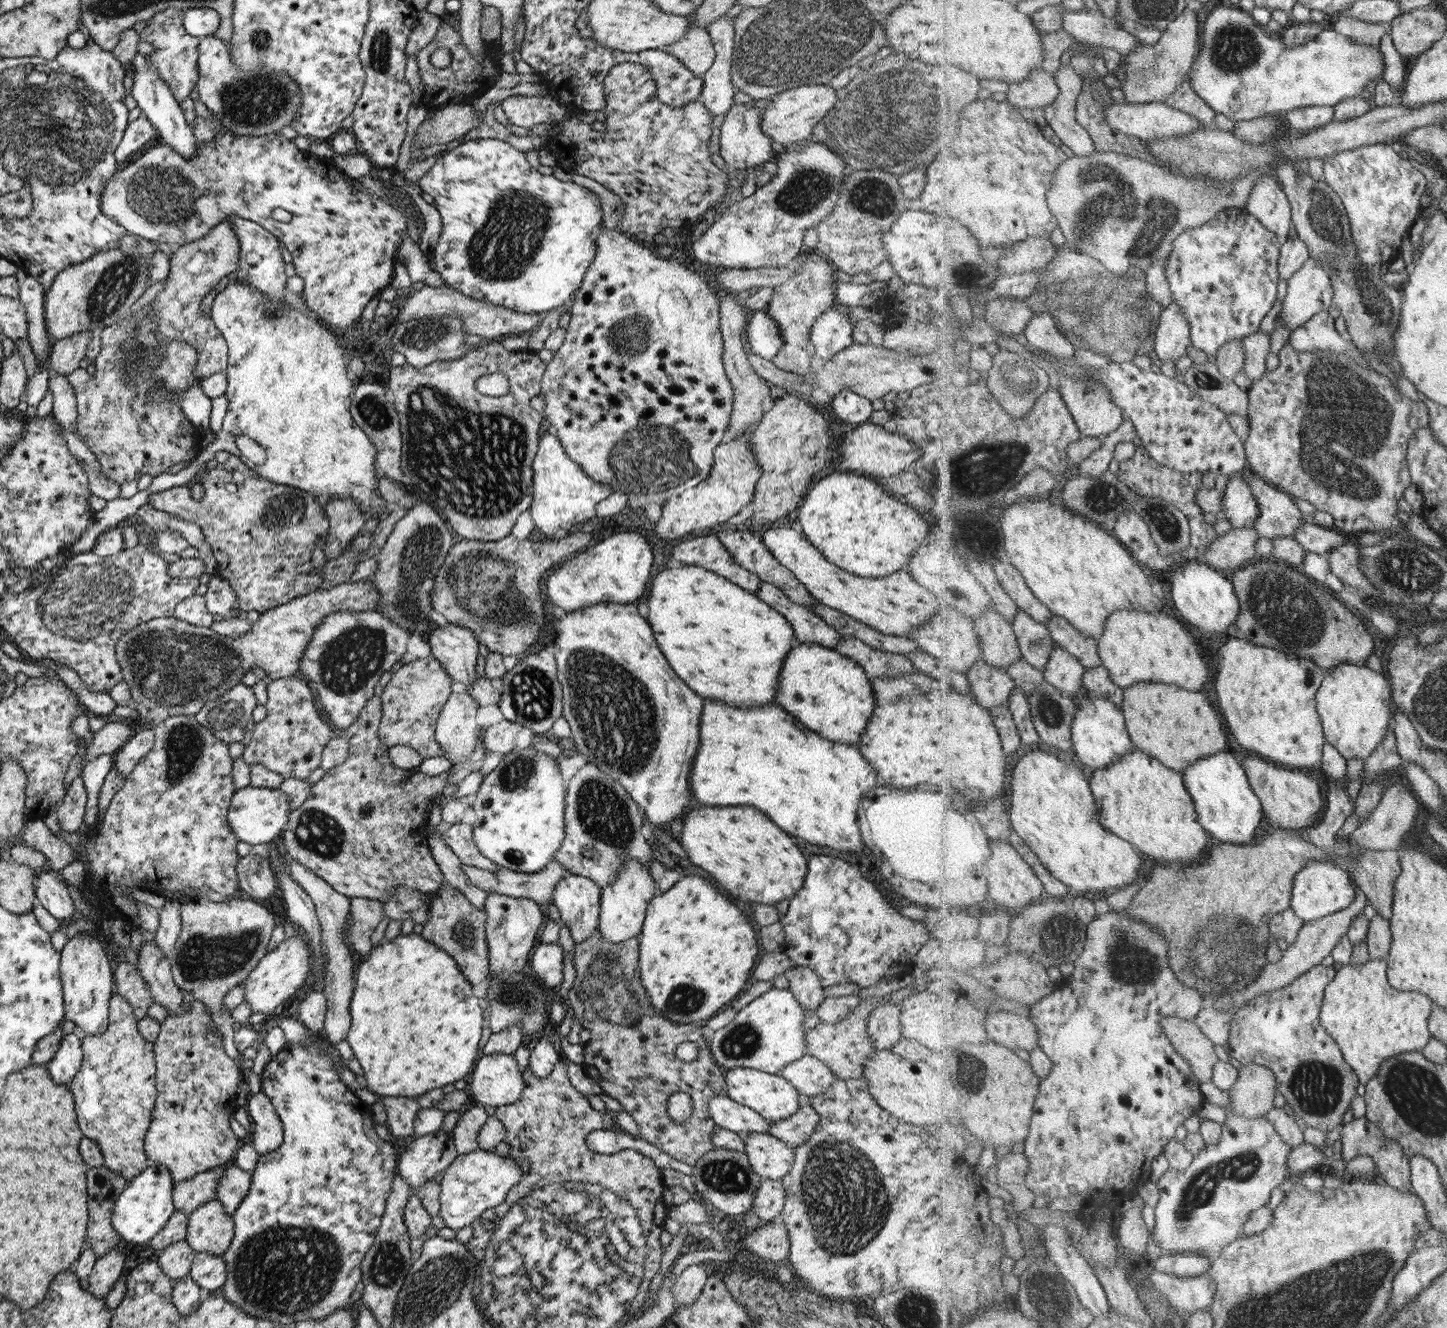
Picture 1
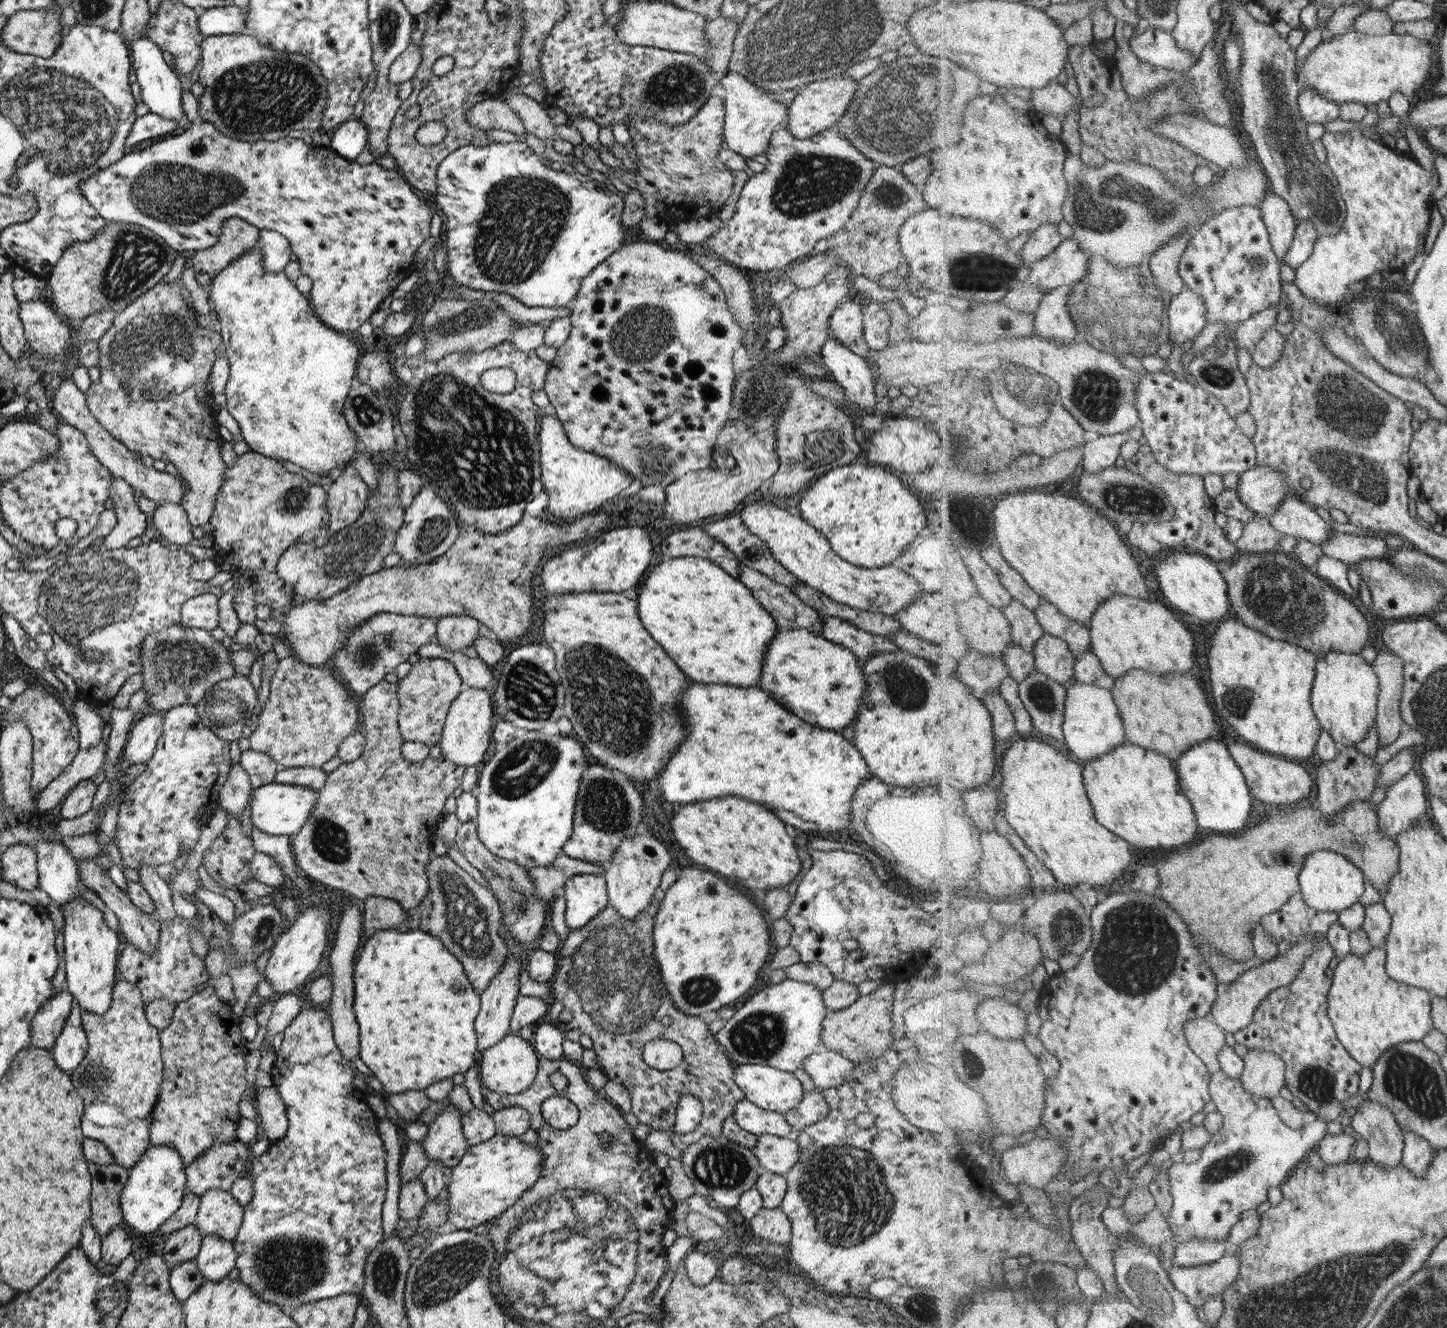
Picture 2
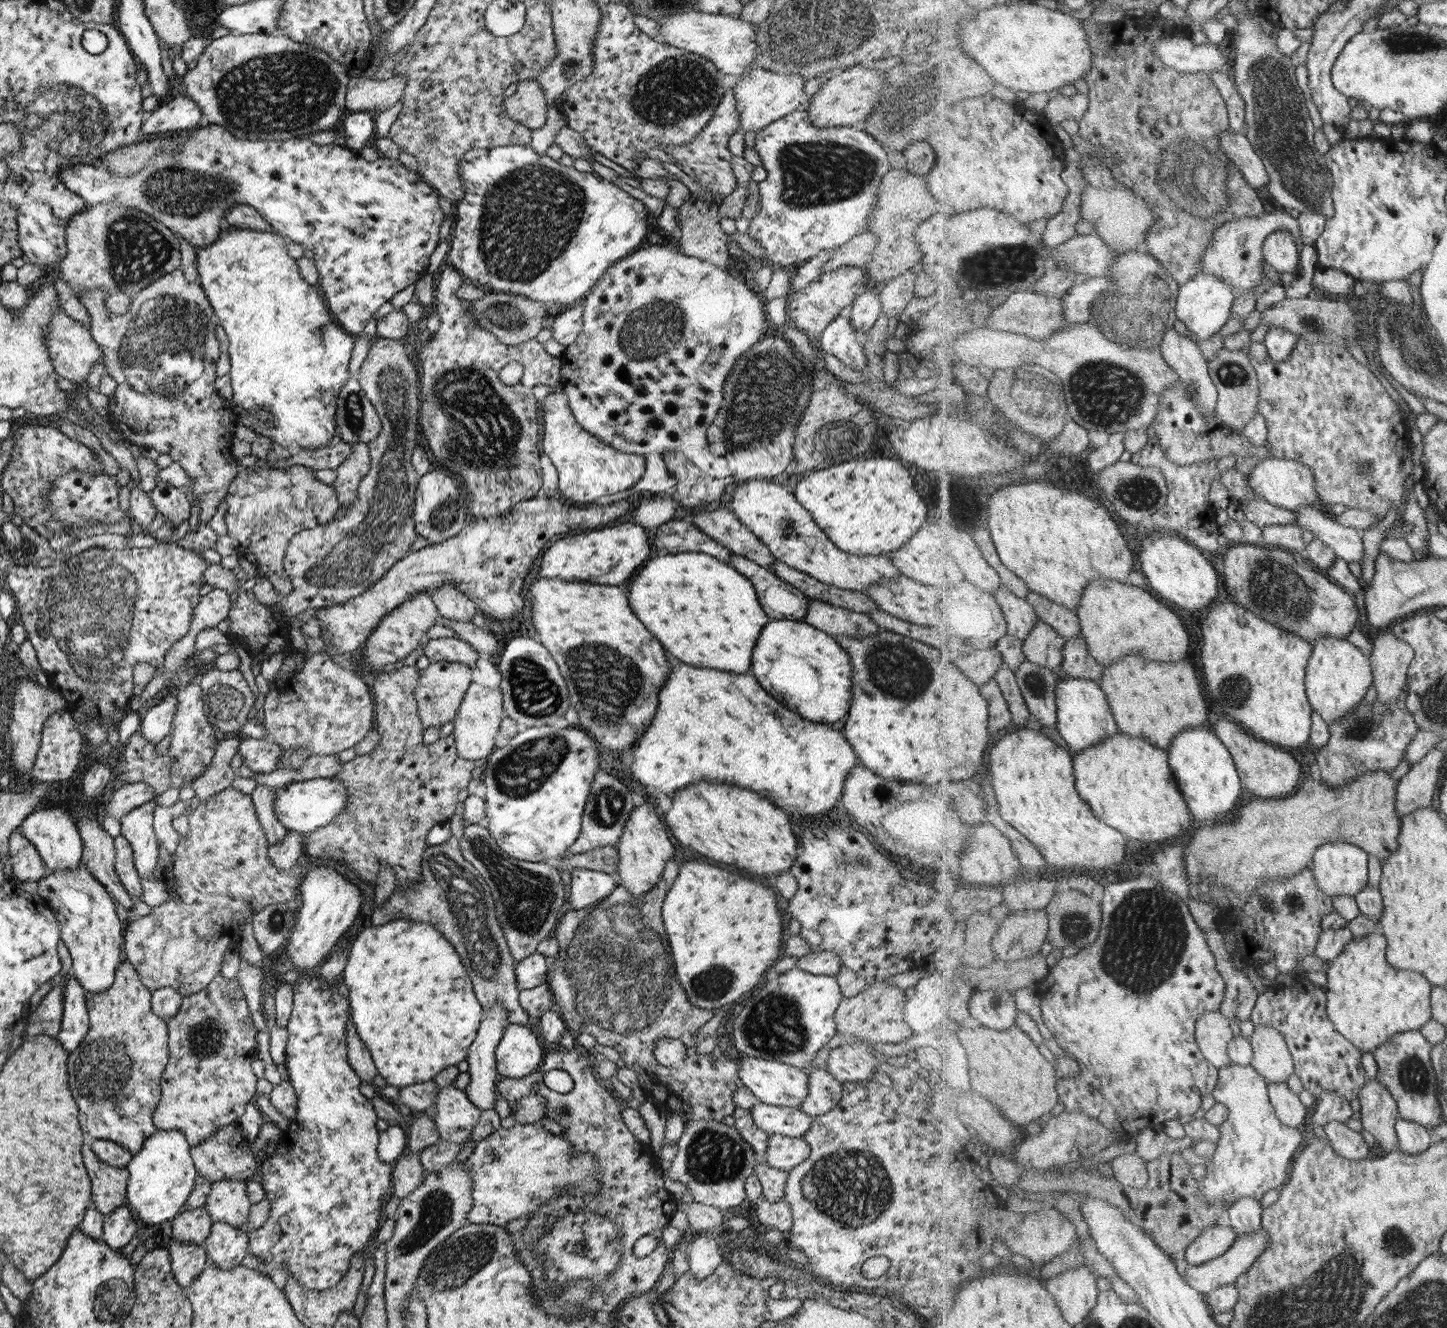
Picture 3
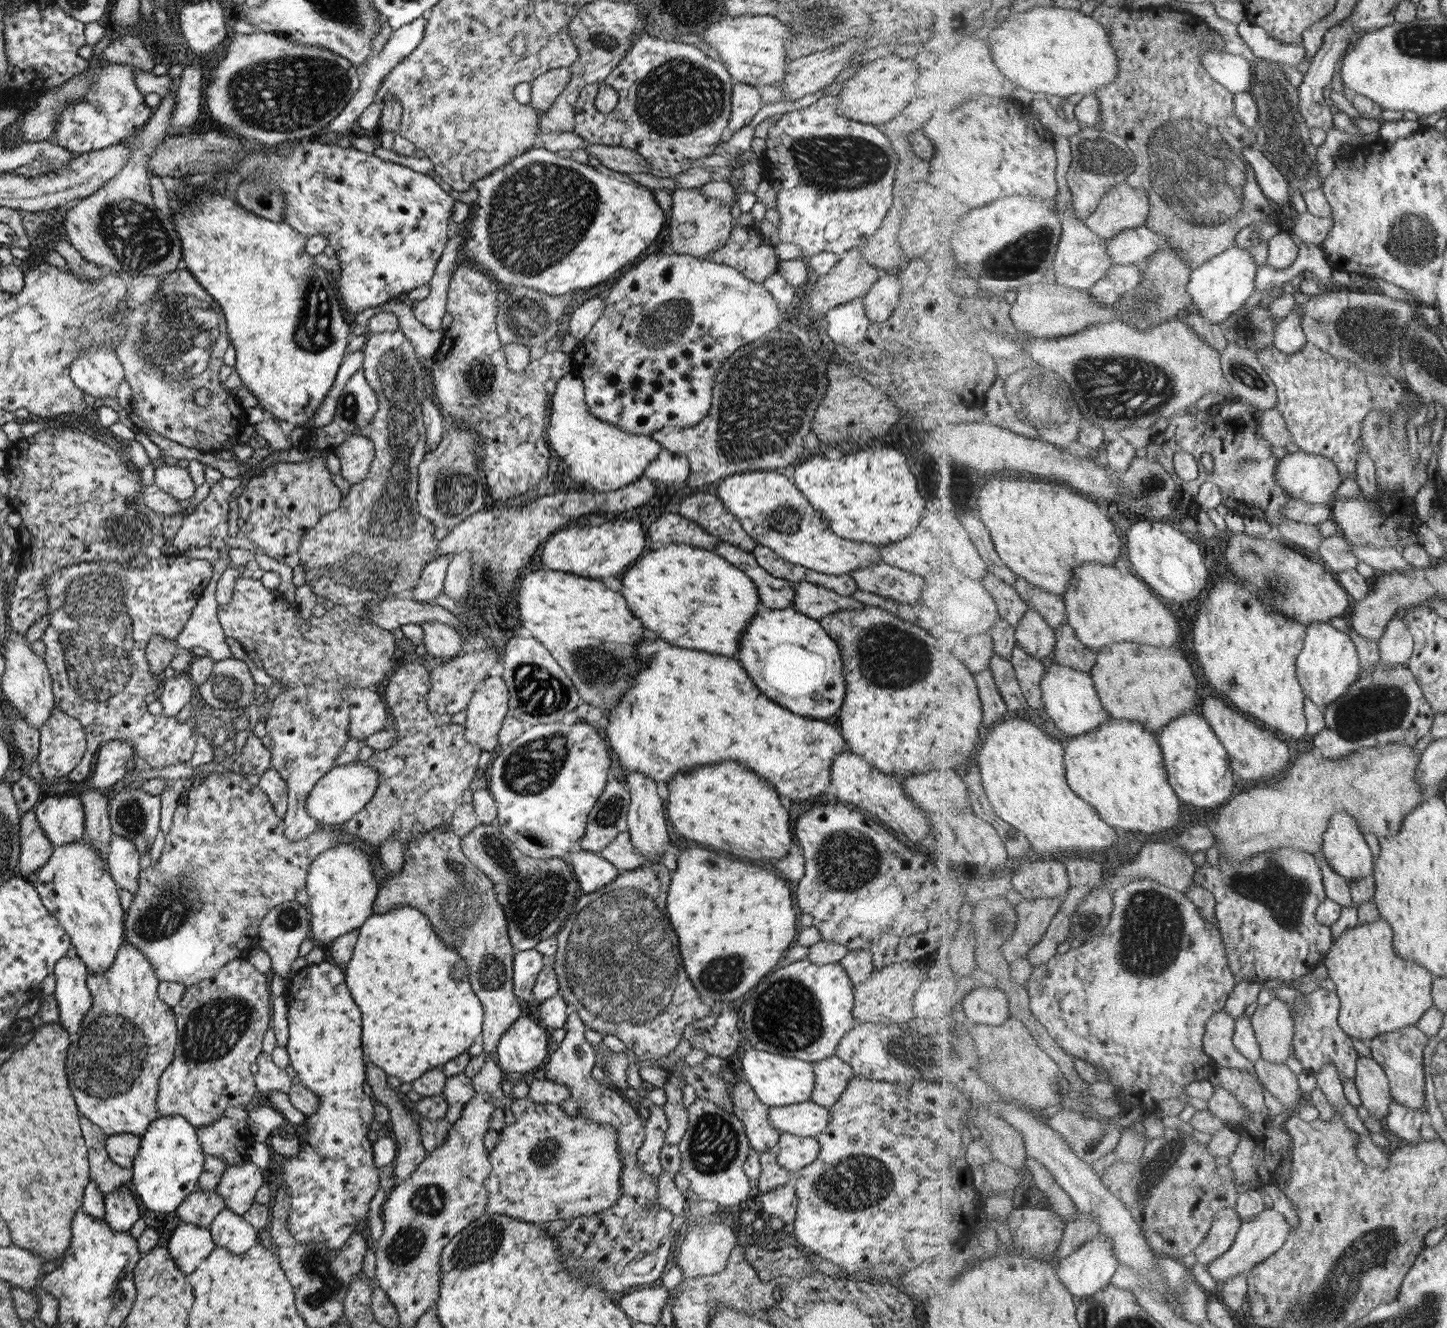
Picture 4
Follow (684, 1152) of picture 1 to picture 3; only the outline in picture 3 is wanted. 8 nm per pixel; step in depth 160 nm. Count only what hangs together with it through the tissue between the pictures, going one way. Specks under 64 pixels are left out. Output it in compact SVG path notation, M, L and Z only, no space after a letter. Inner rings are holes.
M660 878L651 890L634 897L630 895L630 892L623 885L616 885L616 887L600 901L594 902L587 908L576 910L576 914L581 914L580 923L573 934L573 915L575 913L564 909L561 914L560 921L555 930L554 938L557 941L558 951L549 960L549 966L547 974L545 976L546 985L552 994L553 1004L555 1008L559 1008L559 1018L563 1021L565 1030L572 1035L580 1035L582 1033L591 1035L596 1044L601 1046L607 1046L614 1049L624 1061L625 1067L636 1073L639 1080L639 1086L646 1100L650 1100L664 1113L669 1114L676 1112L681 1118L682 1123L688 1123L689 1121L699 1119L715 1119L716 1121L725 1121L729 1119L729 1116L736 1109L735 1104L731 1101L731 1095L742 1087L741 1080L738 1078L738 1065L736 1061L730 1060L729 1056L723 1055L717 1060L709 1055L699 1055L696 1049L696 1035L697 1030L701 1028L708 1020L713 1016L714 1011L710 1009L701 1009L693 1004L689 1004L688 998L686 997L685 991L681 988L679 981L676 979L676 974L673 972L673 962L671 962L671 954L669 954L669 946L667 946L667 937L663 928L663 921L661 918L661 907L666 895L667 888L665 882ZM659 1039L675 1039L686 1049L686 1056L683 1063L678 1068L663 1067L659 1064L655 1058L653 1058L653 1047Z

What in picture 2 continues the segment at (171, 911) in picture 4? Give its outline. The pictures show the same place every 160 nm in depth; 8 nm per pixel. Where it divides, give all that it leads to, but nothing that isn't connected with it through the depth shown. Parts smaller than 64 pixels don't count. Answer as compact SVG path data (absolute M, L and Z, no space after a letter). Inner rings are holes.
M229 814L224 830L213 838L202 854L200 864L221 890L237 891L240 885L253 880L250 873L250 860L253 855L257 855L257 852L253 848L252 839L241 832L241 823L237 816ZM199 913L191 919L175 915L166 923L161 923L158 943L150 953L144 953L129 943L119 952L117 978L126 980L139 989L143 1006L160 998L169 999L173 1004L181 1003L195 992L199 984L208 980L203 959L195 955L189 945L190 928L196 928L197 932L202 933L202 918Z

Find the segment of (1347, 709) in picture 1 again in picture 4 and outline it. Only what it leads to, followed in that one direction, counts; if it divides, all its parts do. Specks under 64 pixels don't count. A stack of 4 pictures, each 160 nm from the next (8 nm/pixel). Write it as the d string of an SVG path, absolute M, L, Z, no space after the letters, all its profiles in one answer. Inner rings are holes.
M1315 621L1308 624L1305 644L1297 659L1299 681L1307 697L1325 711L1332 702L1346 694L1351 684L1361 678L1361 672L1357 648L1347 633L1341 632L1330 622Z

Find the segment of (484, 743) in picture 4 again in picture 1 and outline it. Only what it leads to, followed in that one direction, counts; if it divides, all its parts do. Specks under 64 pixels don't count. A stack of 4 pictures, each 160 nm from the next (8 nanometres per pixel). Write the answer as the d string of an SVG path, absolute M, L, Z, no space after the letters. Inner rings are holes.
M450 691L439 711L434 728L434 739L439 748L442 748L444 758L454 767L461 769L462 766L472 764L476 758L476 751L481 751L482 730L475 723L475 712L478 708L478 702L469 693Z

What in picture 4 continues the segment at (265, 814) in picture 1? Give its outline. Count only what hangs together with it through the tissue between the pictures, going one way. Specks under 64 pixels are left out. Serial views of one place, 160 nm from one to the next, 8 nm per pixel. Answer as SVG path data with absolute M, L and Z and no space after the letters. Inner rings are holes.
M355 760L351 764L333 765L308 792L305 799L307 816L315 819L318 826L339 825L357 815L378 787L379 773L371 766Z

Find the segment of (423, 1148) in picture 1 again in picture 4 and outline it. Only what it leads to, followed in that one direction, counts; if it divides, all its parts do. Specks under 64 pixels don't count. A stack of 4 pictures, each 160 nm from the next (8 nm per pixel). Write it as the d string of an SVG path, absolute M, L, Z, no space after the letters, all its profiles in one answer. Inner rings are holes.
M459 1073L457 1076L446 1078L441 1094L445 1097L448 1107L444 1118L450 1126L457 1120L462 1108L468 1100L474 1095L473 1086L471 1086L471 1077L467 1078L465 1074Z

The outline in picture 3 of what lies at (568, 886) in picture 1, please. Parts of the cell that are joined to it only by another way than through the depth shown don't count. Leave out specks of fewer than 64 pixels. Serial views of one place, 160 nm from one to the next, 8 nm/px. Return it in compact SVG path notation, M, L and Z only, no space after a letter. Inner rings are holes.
M574 868L569 878L570 893L564 909L575 914L576 910L604 899L617 885L610 874L593 869Z

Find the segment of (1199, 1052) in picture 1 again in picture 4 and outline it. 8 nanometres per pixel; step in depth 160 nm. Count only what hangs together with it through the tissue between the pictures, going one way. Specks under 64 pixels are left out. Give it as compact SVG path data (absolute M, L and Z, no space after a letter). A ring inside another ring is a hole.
M1225 1010L1215 1014L1206 1025L1204 1049L1219 1067L1253 1071L1254 1061L1243 1056L1233 1044L1237 1020Z

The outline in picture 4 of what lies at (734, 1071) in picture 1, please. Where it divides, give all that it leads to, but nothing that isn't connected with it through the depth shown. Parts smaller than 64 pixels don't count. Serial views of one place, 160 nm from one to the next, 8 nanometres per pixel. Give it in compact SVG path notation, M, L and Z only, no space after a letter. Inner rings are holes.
M749 1050L741 1058L741 1074L751 1092L768 1107L781 1107L799 1104L809 1100L813 1091L812 1063L797 1058L769 1054L761 1050Z

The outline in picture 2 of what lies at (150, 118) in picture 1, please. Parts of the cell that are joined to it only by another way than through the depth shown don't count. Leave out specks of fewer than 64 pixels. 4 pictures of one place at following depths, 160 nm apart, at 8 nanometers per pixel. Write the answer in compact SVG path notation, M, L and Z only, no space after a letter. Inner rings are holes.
M143 34L131 41L127 46L130 57L130 70L135 74L135 82L139 85L141 101L145 104L151 114L157 114L165 120L173 120L177 128L187 129L190 123L187 121L181 108L180 83L176 74L163 61L161 49L155 46L153 40Z

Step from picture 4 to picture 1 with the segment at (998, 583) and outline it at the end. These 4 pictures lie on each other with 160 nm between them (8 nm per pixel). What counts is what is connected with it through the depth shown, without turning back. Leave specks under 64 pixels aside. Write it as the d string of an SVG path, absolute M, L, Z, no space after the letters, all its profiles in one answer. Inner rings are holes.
M1020 609L1012 624L1018 636L1019 646L1022 648L1022 656L1029 664L1045 672L1051 653L1058 646L1048 625L1036 621L1023 609Z

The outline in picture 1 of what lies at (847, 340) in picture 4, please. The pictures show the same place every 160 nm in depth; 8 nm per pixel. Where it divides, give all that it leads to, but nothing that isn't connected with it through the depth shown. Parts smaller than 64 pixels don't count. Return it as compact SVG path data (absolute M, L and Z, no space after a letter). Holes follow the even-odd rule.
M841 387L830 402L833 416L849 424L863 424L873 409L870 400L855 394L849 387Z

